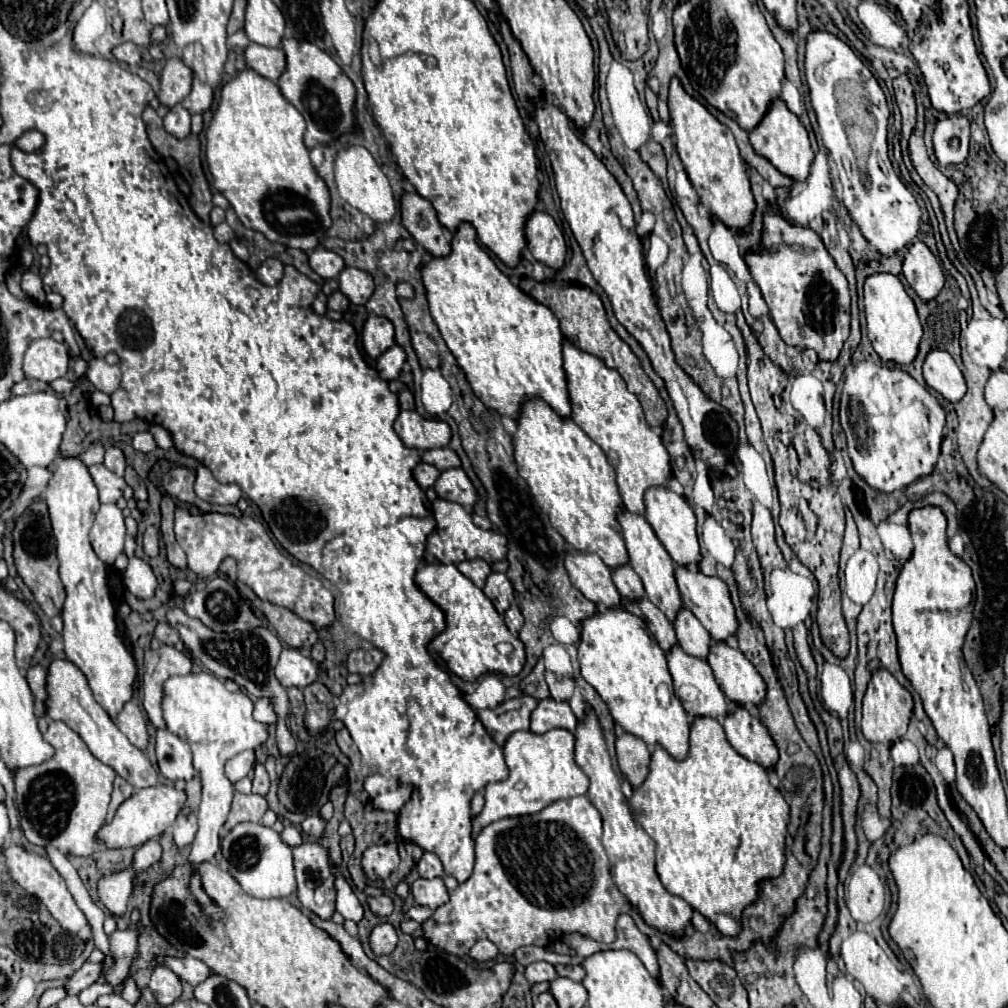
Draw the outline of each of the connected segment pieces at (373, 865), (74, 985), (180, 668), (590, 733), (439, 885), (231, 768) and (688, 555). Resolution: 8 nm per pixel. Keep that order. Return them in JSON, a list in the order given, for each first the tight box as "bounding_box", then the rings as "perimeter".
[{"bounding_box":[362,844,398,880],"perimeter":[[[396,844],[386,846],[370,846],[362,856],[362,868],[370,880],[374,878],[388,878],[390,872],[398,868],[398,852]]]},{"bounding_box":[64,962,102,996],"perimeter":[[[86,962],[80,970],[76,970],[68,980],[66,980],[66,984],[64,984],[64,988],[66,988],[66,992],[72,996],[72,994],[80,994],[84,988],[88,988],[90,984],[94,984],[98,978],[100,978],[100,974],[102,974],[102,962],[100,964],[90,964],[90,962]]]},{"bounding_box":[142,646,192,728],"perimeter":[[[160,646],[156,652],[148,650],[144,656],[144,676],[142,676],[142,688],[144,688],[144,710],[150,718],[150,722],[156,728],[164,728],[162,718],[162,686],[170,676],[184,676],[192,672],[192,662],[184,652],[178,652],[174,646]]]},{"bounding_box":[574,708,692,936],"perimeter":[[[592,708],[586,710],[586,716],[582,722],[578,722],[574,730],[576,746],[574,746],[574,760],[578,768],[588,776],[590,788],[588,788],[588,800],[596,806],[596,810],[602,814],[602,826],[604,826],[604,836],[602,836],[602,846],[612,860],[612,880],[616,882],[618,890],[628,898],[632,906],[640,910],[644,920],[668,934],[682,936],[690,918],[692,918],[692,906],[684,902],[680,896],[670,894],[654,868],[654,850],[656,844],[654,840],[644,832],[644,828],[634,820],[630,804],[626,796],[620,790],[620,778],[612,770],[612,762],[606,750],[606,742],[602,736],[602,728],[598,724],[598,718]]]},{"bounding_box":[412,878,448,910],"perimeter":[[[418,878],[418,880],[414,880],[414,884],[412,884],[412,896],[414,896],[414,902],[416,902],[416,904],[428,906],[428,908],[436,910],[438,906],[446,904],[446,900],[448,900],[448,890],[446,890],[442,878],[432,878],[432,880]]]},{"bounding_box":[224,750,256,784],"perimeter":[[[254,750],[240,752],[240,754],[232,756],[232,758],[226,762],[226,766],[224,766],[224,774],[226,774],[226,778],[234,784],[234,782],[238,782],[240,778],[248,776],[248,772],[254,768],[254,762],[256,762],[256,758],[254,758]]]},{"bounding_box":[644,486,700,566],"perimeter":[[[652,486],[644,494],[644,504],[646,504],[644,516],[650,522],[656,536],[660,538],[660,542],[664,544],[670,558],[680,566],[698,564],[700,562],[700,546],[698,546],[698,536],[696,536],[696,516],[692,512],[692,508],[688,506],[688,502],[680,494],[672,492],[666,486]]]}]

